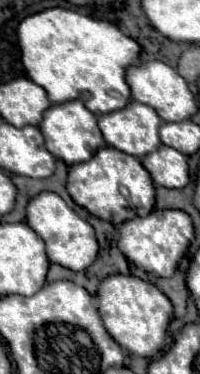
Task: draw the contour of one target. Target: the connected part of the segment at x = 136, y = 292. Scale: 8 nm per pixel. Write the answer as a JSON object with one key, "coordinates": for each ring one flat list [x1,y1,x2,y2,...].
{"coordinates":[[115,273,101,281,97,289,97,299,105,329,123,349,139,357,151,357,163,347,167,327,173,315,173,305,165,297,165,293,161,293,153,283,133,275]]}

